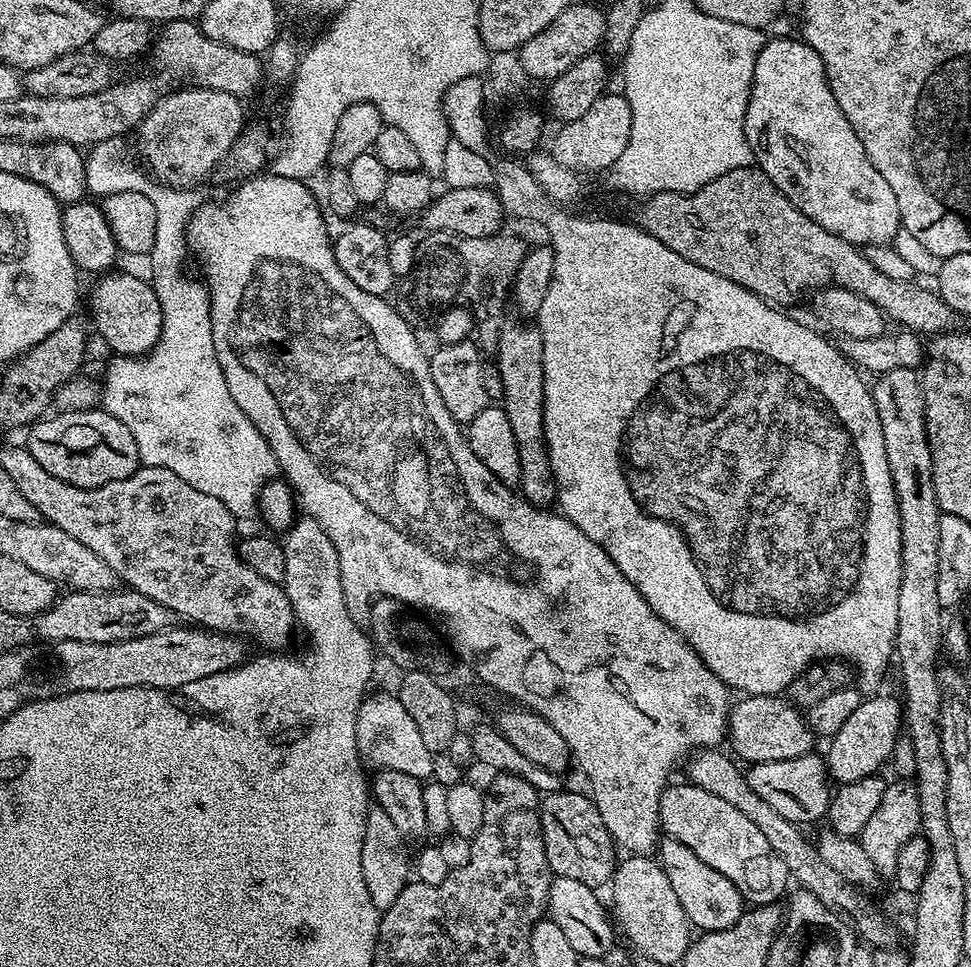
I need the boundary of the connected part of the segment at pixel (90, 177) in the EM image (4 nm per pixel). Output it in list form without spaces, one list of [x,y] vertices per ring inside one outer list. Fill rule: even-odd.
[[[113,141],[98,142],[91,145],[87,149],[84,165],[86,166],[86,186],[88,187],[88,196],[92,198],[103,198],[112,194],[121,194],[123,191],[133,191],[135,193],[144,194],[146,198],[154,204],[155,215],[157,218],[157,226],[154,235],[154,246],[150,253],[152,260],[152,276],[150,275],[150,283],[152,289],[158,294],[158,302],[160,304],[209,304],[208,289],[199,279],[187,280],[184,277],[184,255],[189,255],[188,247],[188,223],[190,218],[204,204],[209,203],[210,196],[204,189],[204,186],[193,187],[172,187],[169,184],[157,182],[147,171],[138,169],[128,164],[128,160],[124,156],[108,156],[114,147]]]

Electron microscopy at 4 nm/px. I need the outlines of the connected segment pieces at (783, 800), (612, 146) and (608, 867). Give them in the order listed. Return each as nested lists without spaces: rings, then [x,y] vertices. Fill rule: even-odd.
[[[809,754],[793,760],[751,765],[747,773],[748,784],[754,790],[754,794],[762,798],[762,802],[767,802],[772,809],[778,810],[778,814],[782,814],[782,818],[790,822],[807,826],[815,820],[823,821],[828,814],[833,789],[828,788],[830,777],[825,757],[816,755]]]
[[[606,92],[581,117],[565,121],[559,127],[561,129],[555,134],[548,151],[568,171],[577,174],[607,171],[622,156],[623,150],[626,150],[632,121],[630,104],[623,93]]]
[[[559,790],[549,792],[540,802],[540,829],[546,850],[546,862],[553,876],[575,878],[586,886],[603,889],[611,881],[618,863],[617,845],[602,822],[591,795]]]

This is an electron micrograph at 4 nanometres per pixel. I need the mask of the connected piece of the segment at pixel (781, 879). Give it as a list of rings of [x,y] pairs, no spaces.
[[[672,782],[660,796],[658,824],[663,831],[664,828],[668,831],[665,833],[671,839],[690,846],[690,850],[694,850],[694,854],[698,854],[698,858],[702,858],[702,862],[706,862],[706,866],[714,866],[714,870],[718,870],[718,874],[726,874],[726,878],[730,878],[730,882],[734,882],[734,886],[738,886],[738,890],[749,905],[774,904],[781,899],[780,895],[782,895],[781,897],[785,895],[784,887],[790,884],[790,877],[782,858],[778,858],[778,854],[774,854],[774,846],[770,846],[770,842],[766,842],[766,834],[762,834],[762,830],[758,830],[758,826],[754,826],[754,822],[750,822],[750,818],[746,818],[746,814],[742,814],[742,810],[734,810],[734,806],[730,806],[730,802],[702,790],[696,784]]]

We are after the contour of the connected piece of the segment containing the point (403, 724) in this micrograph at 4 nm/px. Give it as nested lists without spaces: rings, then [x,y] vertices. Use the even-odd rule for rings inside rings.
[[[374,692],[365,695],[355,722],[355,742],[361,763],[370,770],[398,770],[421,780],[429,779],[433,772],[434,754],[423,741],[413,718],[395,693]]]

